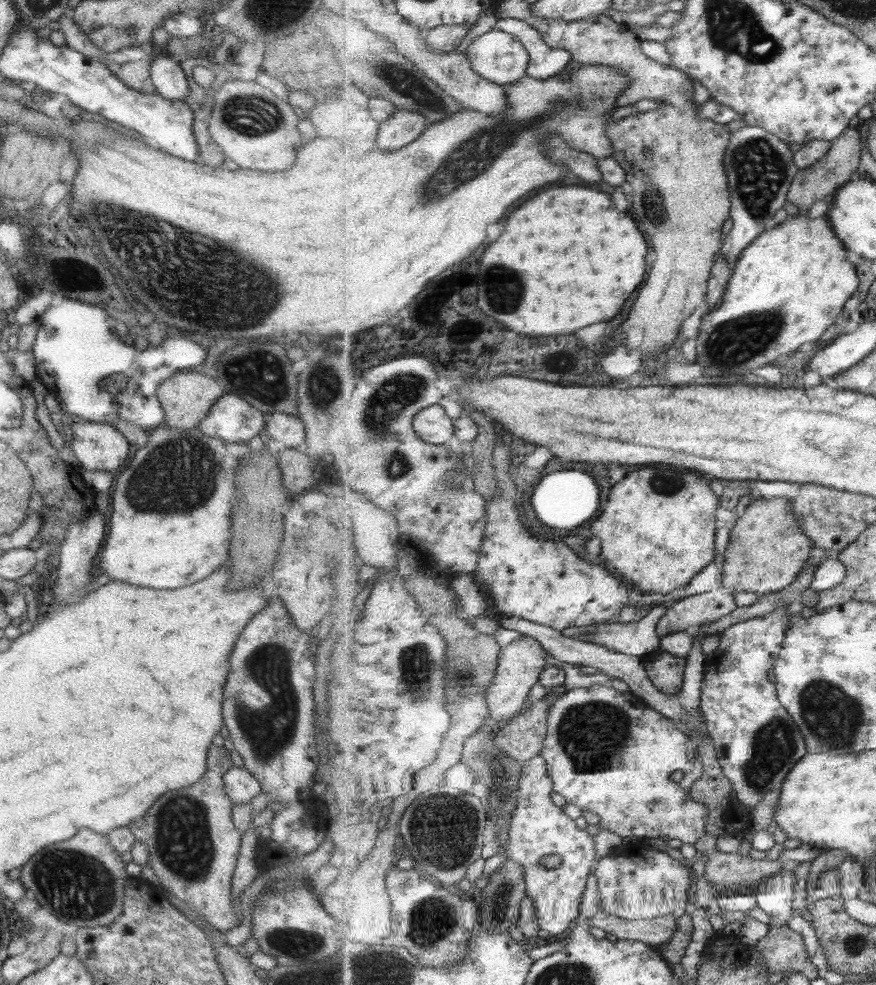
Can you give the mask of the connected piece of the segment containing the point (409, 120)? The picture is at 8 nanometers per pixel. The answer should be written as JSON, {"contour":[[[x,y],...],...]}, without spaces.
{"contour":[[[399,109],[393,118],[380,123],[378,148],[395,152],[417,140],[428,127],[429,122],[422,114],[414,110]]]}

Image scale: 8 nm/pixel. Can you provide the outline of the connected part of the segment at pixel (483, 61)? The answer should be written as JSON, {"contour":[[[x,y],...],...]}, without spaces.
{"contour":[[[491,30],[475,38],[465,51],[473,70],[492,83],[515,83],[527,76],[530,56],[512,34]]]}

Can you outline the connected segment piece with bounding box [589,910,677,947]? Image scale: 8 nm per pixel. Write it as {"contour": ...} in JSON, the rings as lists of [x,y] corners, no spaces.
{"contour":[[[601,910],[589,920],[590,926],[614,934],[617,939],[645,941],[658,947],[666,945],[677,932],[676,915],[631,921]]]}

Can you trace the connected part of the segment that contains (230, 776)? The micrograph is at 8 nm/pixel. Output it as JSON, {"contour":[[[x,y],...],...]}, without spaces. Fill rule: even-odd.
{"contour":[[[232,765],[222,777],[227,796],[233,805],[250,804],[251,798],[260,793],[261,785],[245,767],[238,768]]]}

